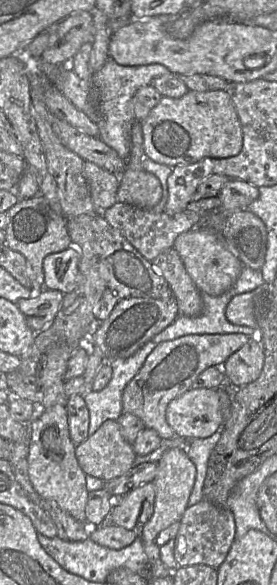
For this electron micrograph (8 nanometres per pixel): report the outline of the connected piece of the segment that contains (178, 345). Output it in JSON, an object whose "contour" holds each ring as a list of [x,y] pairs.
{"contour":[[[242,333],[189,334],[157,344],[139,372],[124,389],[123,413],[138,416],[145,427],[155,430],[161,439],[175,437],[175,432],[167,422],[168,404],[191,389],[202,371],[211,366],[222,368],[228,357],[241,348],[249,338]]]}

